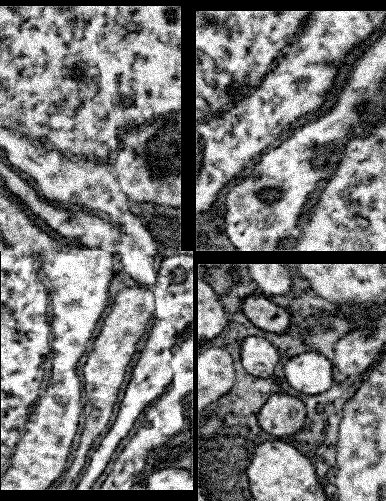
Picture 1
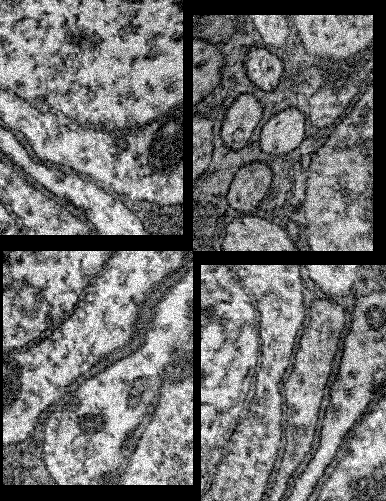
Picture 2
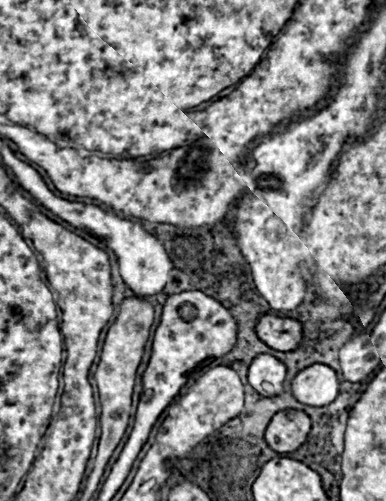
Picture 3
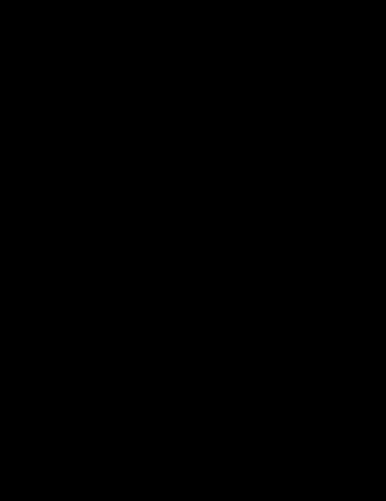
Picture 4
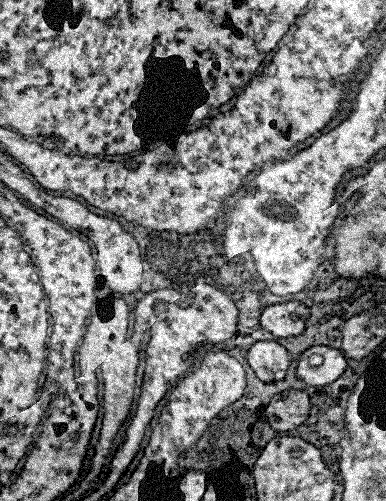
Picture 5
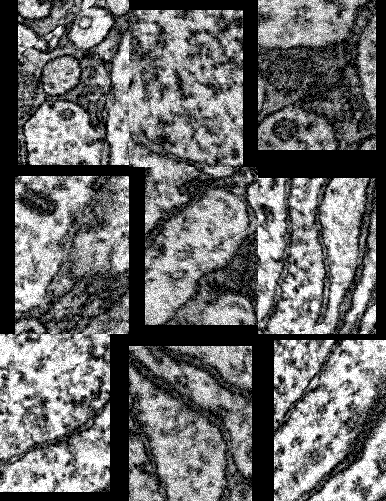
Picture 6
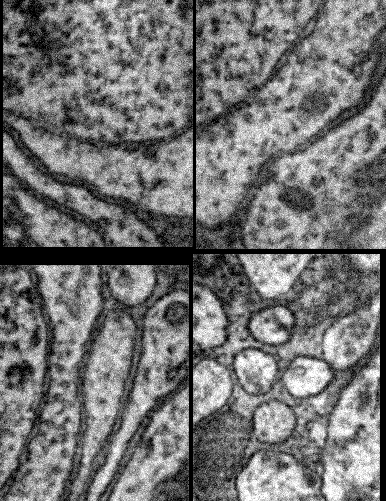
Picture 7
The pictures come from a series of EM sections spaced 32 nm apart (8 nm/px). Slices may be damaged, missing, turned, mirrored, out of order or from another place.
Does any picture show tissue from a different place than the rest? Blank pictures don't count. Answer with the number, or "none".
none

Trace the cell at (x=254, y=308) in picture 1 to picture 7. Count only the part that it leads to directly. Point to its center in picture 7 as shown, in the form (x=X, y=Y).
(x=274, y=326)

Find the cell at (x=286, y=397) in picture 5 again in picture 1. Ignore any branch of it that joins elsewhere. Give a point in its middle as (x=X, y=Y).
(x=283, y=416)

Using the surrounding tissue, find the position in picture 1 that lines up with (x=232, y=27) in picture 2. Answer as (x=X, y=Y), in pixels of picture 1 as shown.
(x=231, y=282)

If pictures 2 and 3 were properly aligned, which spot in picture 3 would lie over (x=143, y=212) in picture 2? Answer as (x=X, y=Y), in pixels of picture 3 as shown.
(x=165, y=234)

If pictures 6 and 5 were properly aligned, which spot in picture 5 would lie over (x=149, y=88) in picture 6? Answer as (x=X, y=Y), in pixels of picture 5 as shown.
(x=44, y=93)

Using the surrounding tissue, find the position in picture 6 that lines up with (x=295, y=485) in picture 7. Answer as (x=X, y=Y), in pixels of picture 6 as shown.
(x=80, y=131)

